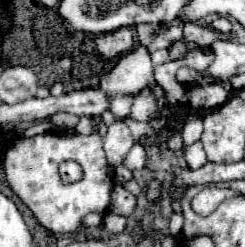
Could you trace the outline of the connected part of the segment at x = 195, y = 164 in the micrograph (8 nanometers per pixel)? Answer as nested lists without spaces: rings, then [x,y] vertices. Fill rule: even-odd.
[[[195,141],[193,145],[185,147],[185,161],[187,161],[189,169],[199,169],[199,167],[203,167],[207,163],[207,157],[205,157],[201,141]]]

